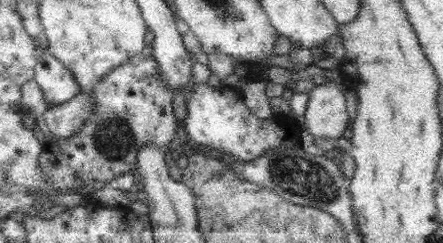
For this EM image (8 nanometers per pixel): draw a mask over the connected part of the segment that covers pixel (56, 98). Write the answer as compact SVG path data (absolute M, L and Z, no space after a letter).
M51 49L44 51L42 63L37 67L36 80L40 83L52 107L75 100L85 91L75 77L73 69L63 63Z

